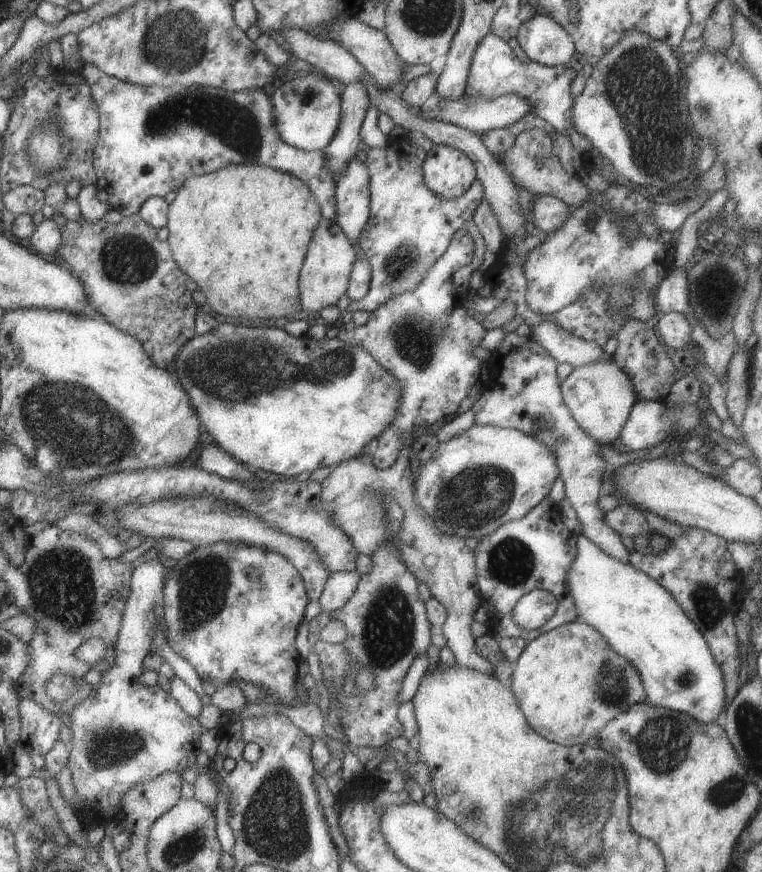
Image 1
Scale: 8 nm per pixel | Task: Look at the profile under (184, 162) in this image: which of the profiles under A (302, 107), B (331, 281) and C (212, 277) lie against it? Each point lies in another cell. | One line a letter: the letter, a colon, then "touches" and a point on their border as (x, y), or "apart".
A: touches (280, 137)
B: touches (328, 220)
C: touches (264, 166)

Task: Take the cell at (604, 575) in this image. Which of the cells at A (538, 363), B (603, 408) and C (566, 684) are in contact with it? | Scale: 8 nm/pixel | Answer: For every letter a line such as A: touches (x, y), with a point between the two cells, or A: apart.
A: touches (600, 549)
B: apart
C: touches (617, 654)

